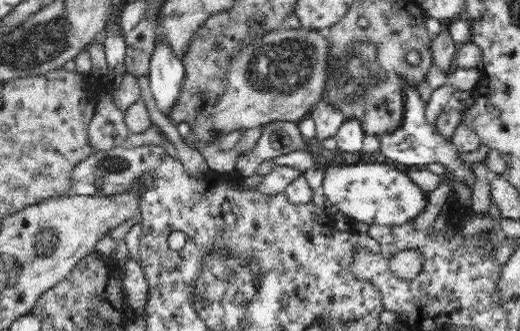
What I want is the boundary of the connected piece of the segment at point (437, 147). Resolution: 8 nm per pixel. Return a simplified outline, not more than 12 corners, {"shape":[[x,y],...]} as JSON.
{"shape":[[405,87],[399,129],[383,134],[388,163],[440,163],[459,182],[475,185],[471,165],[431,127],[415,87]]}

